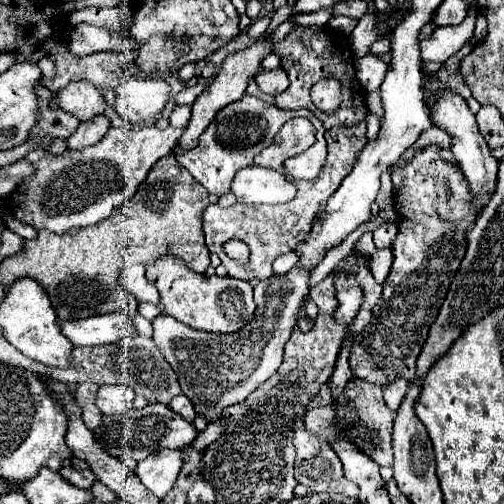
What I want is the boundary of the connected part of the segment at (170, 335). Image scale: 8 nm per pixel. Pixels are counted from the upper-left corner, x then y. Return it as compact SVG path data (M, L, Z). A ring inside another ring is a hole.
M291 269L285 275L273 275L255 287L255 317L247 327L231 335L195 331L177 319L161 313L153 319L153 341L179 377L183 395L191 399L195 411L205 415L207 423L217 421L229 405L241 403L259 383L269 379L283 359L283 345L289 341L297 323L301 301L309 295L311 271Z

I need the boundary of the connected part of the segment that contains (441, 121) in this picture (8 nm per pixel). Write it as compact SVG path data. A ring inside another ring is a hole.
M443 93L437 101L435 101L435 107L431 109L431 121L449 131L451 137L453 137L453 145L451 145L451 151L459 163L459 167L463 169L467 181L469 181L469 187L471 191L477 195L479 203L485 207L495 191L495 183L497 183L497 159L491 155L491 147L487 147L487 141L483 139L483 135L479 133L479 127L477 127L477 121L475 121L475 115L469 111L467 107L467 101L459 95L449 95L449 93Z

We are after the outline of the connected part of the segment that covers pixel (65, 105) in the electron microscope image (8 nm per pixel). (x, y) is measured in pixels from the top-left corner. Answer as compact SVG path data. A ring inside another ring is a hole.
M77 81L63 87L59 93L59 107L79 121L89 121L105 111L105 97L93 83Z

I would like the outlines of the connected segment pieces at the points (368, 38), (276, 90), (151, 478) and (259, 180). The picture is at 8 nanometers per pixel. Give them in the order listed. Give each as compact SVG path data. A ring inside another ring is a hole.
M367 13L365 17L359 19L357 27L353 29L353 33L349 35L349 43L353 49L355 59L361 59L363 55L369 53L369 47L375 39L379 39L381 35L375 33L375 23L373 23L373 13Z
M281 67L279 69L271 69L271 71L267 71L267 69L259 71L255 81L257 81L259 89L263 93L269 93L269 95L279 95L279 93L283 93L289 87L287 73Z
M161 449L149 455L147 459L139 461L135 471L141 483L149 485L149 491L163 499L171 491L181 467L183 461L179 449Z
M251 165L235 175L231 193L237 197L239 203L273 205L291 201L295 197L295 187L285 175L267 167Z

